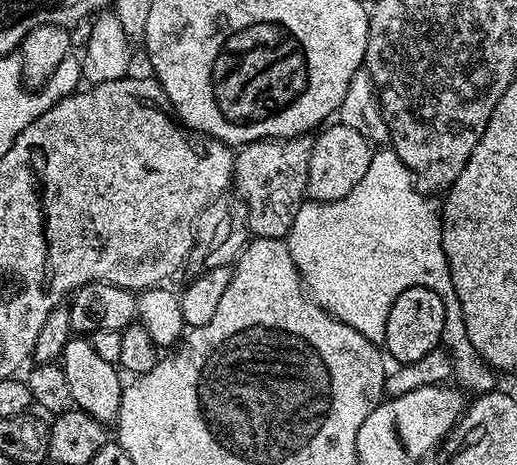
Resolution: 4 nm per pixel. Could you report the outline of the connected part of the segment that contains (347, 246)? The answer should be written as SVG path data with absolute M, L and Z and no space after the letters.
M379 149L371 156L371 164L369 169L365 169L365 177L361 177L361 181L357 181L357 185L353 188L353 193L349 193L345 197L341 197L332 203L317 203L314 201L304 202L303 206L299 208L299 217L297 220L297 235L299 231L299 251L297 247L297 258L295 264L299 270L299 278L302 286L305 288L308 295L315 300L319 306L324 307L326 311L335 319L341 320L345 325L349 325L353 329L357 329L361 333L361 337L365 337L373 344L379 345L383 343L385 337L385 325L389 317L389 309L393 305L393 301L401 293L405 293L405 289L410 287L424 287L425 289L433 289L441 297L441 301L447 310L445 313L445 326L442 329L442 337L440 342L447 350L448 355L453 363L454 380L461 383L459 384L464 390L476 394L483 394L485 392L493 391L498 388L497 383L498 374L494 368L488 366L473 349L472 342L467 339L467 330L465 329L465 317L461 313L461 301L457 297L457 289L453 287L453 277L449 273L449 261L445 257L445 249L443 248L443 224L441 222L440 212L430 203L428 196L420 191L415 186L415 179L411 176L411 171L401 161L401 157L397 157L394 149Z

